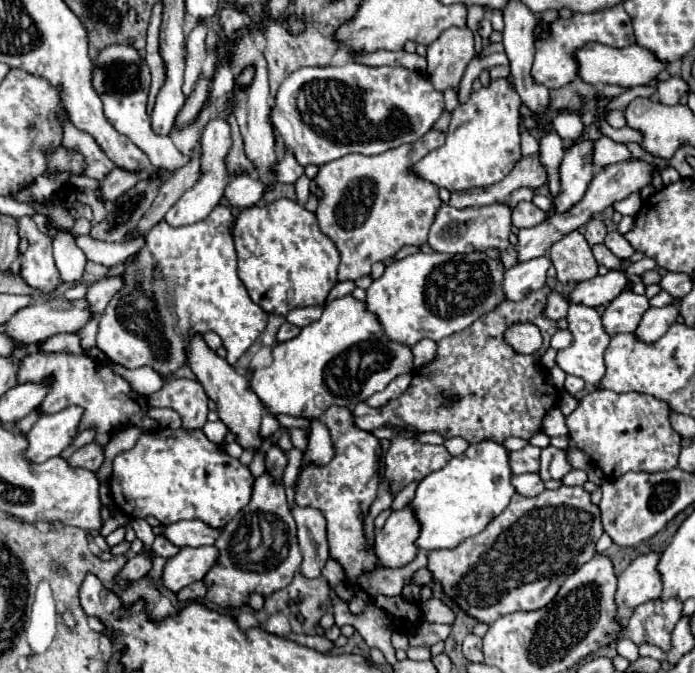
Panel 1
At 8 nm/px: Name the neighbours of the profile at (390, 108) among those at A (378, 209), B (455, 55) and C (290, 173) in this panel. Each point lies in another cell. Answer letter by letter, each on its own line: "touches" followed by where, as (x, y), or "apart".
A: touches (379, 153)
B: touches (432, 84)
C: touches (296, 158)

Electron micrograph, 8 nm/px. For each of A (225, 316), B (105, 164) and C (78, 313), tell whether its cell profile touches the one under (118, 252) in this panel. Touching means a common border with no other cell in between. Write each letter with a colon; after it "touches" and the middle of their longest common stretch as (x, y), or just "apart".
A: touches (143, 245)
B: apart
C: apart

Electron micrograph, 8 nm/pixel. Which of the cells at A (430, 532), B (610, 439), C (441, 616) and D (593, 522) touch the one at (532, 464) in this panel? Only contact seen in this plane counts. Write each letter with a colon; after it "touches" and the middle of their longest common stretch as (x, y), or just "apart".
A: touches (510, 464)
B: apart
C: apart
D: apart

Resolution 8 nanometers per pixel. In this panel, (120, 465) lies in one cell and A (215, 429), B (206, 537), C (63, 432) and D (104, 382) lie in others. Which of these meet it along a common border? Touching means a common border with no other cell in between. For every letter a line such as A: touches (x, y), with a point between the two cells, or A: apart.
A: touches (210, 439)
B: touches (196, 519)
C: apart
D: touches (150, 429)

